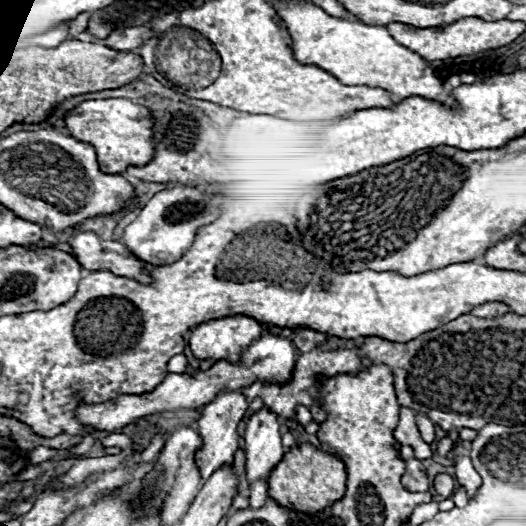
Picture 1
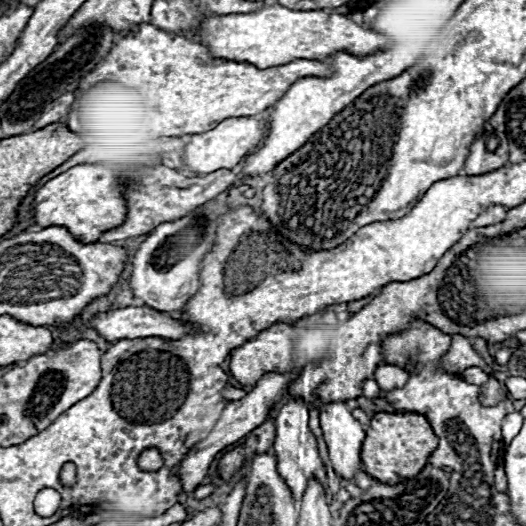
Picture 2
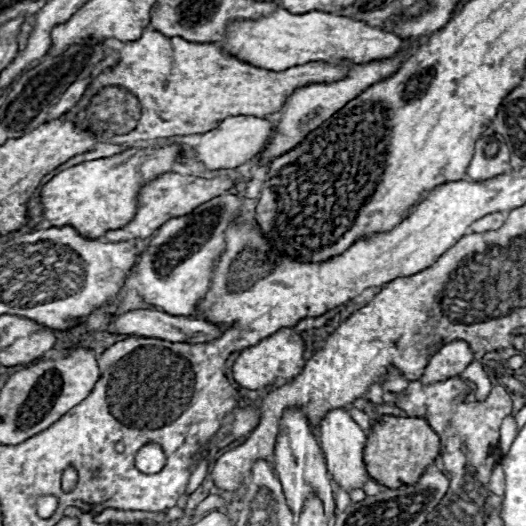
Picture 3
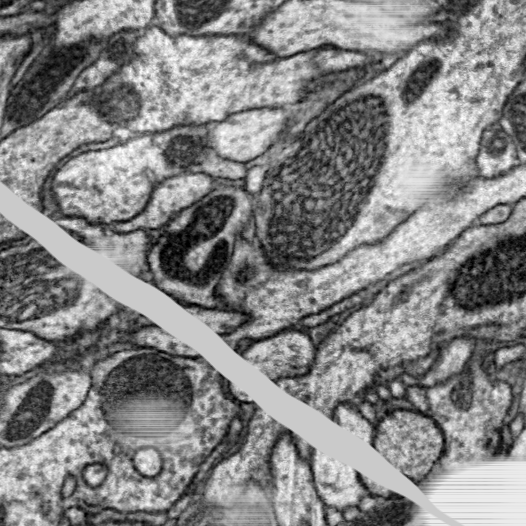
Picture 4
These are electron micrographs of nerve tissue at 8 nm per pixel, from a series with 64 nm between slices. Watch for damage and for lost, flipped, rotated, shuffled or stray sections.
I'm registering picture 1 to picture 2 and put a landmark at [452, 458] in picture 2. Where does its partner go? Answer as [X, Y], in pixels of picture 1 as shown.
[352, 520]

